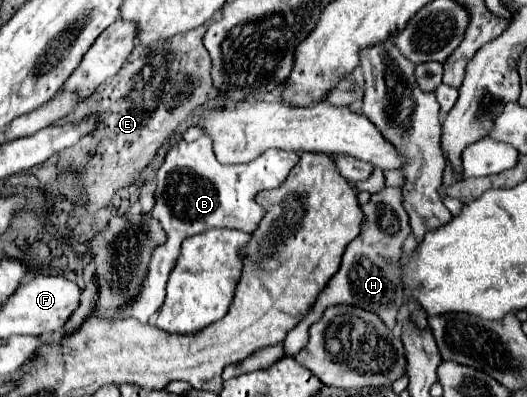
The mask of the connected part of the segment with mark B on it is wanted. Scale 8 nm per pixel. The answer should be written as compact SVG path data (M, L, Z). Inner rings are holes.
M200 137L192 143L180 141L176 143L166 159L164 165L158 169L158 185L156 185L156 205L152 215L162 223L164 231L168 233L168 241L154 249L154 257L150 261L150 271L146 283L142 285L142 293L138 301L132 301L126 309L118 311L118 317L134 317L148 323L150 315L158 311L166 295L166 281L170 271L176 265L180 245L186 237L204 233L212 227L230 227L240 229L246 233L254 233L260 219L266 215L266 209L256 203L256 195L266 189L276 189L284 183L292 167L298 163L298 155L280 149L268 149L260 157L238 163L238 165L222 165L214 157L212 139Z

